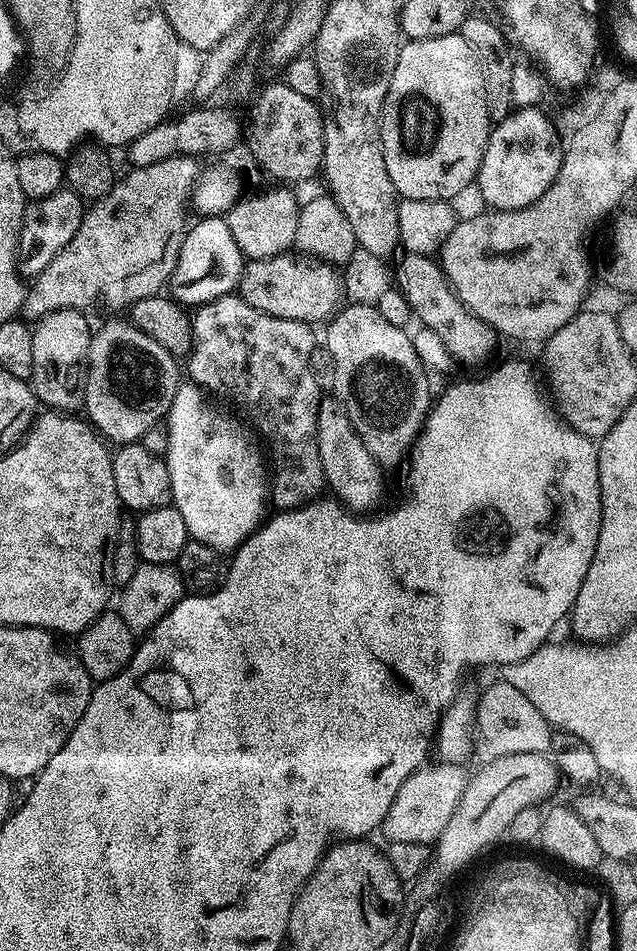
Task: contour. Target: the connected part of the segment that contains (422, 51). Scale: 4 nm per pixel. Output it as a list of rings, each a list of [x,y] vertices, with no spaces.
[[[457,34],[408,40],[398,54],[398,66],[394,66],[390,90],[386,90],[380,111],[382,158],[386,158],[386,174],[390,174],[390,182],[394,182],[397,197],[405,200],[455,201],[459,192],[473,187],[488,145],[489,131],[482,66],[478,66],[478,58],[474,58],[474,50],[470,50],[466,38]]]

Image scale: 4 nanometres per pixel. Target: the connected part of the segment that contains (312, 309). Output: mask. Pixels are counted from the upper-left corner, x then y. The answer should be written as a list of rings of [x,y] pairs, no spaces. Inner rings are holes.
[[[285,254],[248,260],[240,279],[238,295],[254,306],[254,310],[262,310],[262,314],[270,314],[274,318],[290,318],[311,325],[315,325],[316,320],[327,321],[337,311],[340,298],[342,300],[341,277],[329,264],[305,262],[303,259],[292,261],[290,257]]]

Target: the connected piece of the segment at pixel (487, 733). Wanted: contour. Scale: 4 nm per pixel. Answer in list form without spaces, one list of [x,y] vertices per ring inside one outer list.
[[[497,679],[476,701],[474,752],[481,761],[506,758],[506,754],[547,753],[552,747],[554,729],[538,714],[538,709],[514,686]]]

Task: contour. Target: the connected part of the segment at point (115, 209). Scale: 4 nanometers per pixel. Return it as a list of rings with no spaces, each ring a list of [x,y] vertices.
[[[174,155],[166,158],[162,162],[154,162],[150,166],[142,166],[141,168],[132,168],[129,176],[121,175],[117,179],[116,185],[110,190],[110,194],[106,194],[102,199],[95,201],[85,211],[82,222],[78,226],[78,230],[74,234],[74,238],[70,238],[68,245],[58,254],[58,258],[54,258],[54,262],[50,262],[50,266],[46,266],[46,270],[42,270],[42,274],[38,274],[27,285],[24,293],[24,306],[22,316],[25,321],[35,322],[42,319],[46,314],[57,312],[58,310],[66,310],[73,308],[85,314],[93,314],[92,312],[108,312],[104,314],[120,314],[123,310],[131,309],[134,302],[138,302],[142,298],[150,298],[157,295],[167,285],[170,274],[174,270],[174,266],[178,262],[178,250],[180,242],[184,239],[186,231],[186,223],[184,224],[184,206],[189,205],[193,188],[196,187],[198,179],[197,161],[191,156]]]

